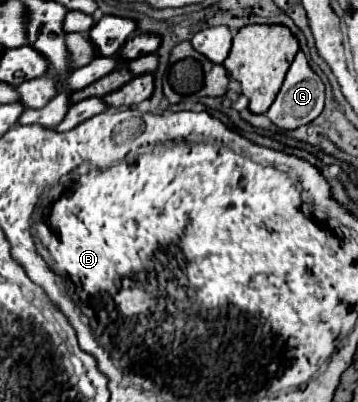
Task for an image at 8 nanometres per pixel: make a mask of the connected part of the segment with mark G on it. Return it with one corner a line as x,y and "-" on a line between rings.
300,51
300,53
296,55
296,59
292,61
288,73
286,73
286,79
284,79
284,83
282,83
280,93
276,95
274,103
272,103
270,109
266,111
266,117
268,117
270,123
276,125
278,129
282,129
282,131
292,131
292,129
298,129
298,127
302,127
302,125
312,123
312,121
322,113
322,107
324,107
324,83
322,83
320,77
310,69
306,55

